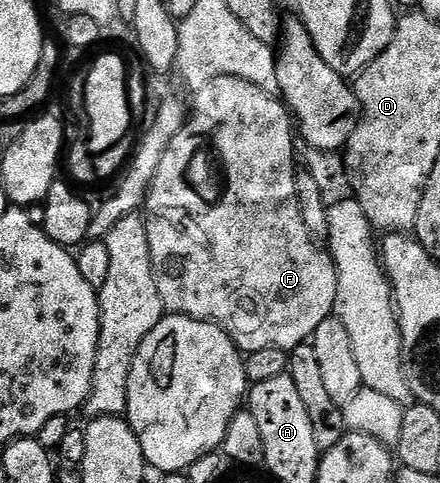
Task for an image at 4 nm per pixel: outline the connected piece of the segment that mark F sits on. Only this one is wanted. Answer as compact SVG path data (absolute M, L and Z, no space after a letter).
M218 76L214 80L204 82L195 91L196 107L191 107L188 120L184 126L172 140L170 146L166 148L166 152L162 156L162 162L158 164L158 172L154 176L151 188L148 189L148 200L142 207L142 217L146 224L146 236L150 240L150 260L152 261L152 271L154 272L154 284L158 284L158 296L162 296L162 304L168 314L184 314L188 318L196 318L199 322L212 322L216 326L226 331L230 336L230 340L236 345L236 349L245 355L254 352L262 352L262 348L278 348L291 352L295 346L305 345L311 339L312 333L318 328L318 324L322 324L322 320L333 317L332 309L334 308L334 296L338 290L338 272L336 265L332 259L331 253L317 239L312 237L312 233L306 228L306 224L302 224L302 212L298 204L298 196L296 195L296 171L298 163L296 163L296 146L292 143L292 134L294 138L294 119L287 106L275 93L267 94L264 86L254 84L250 80L242 80L238 76Z

